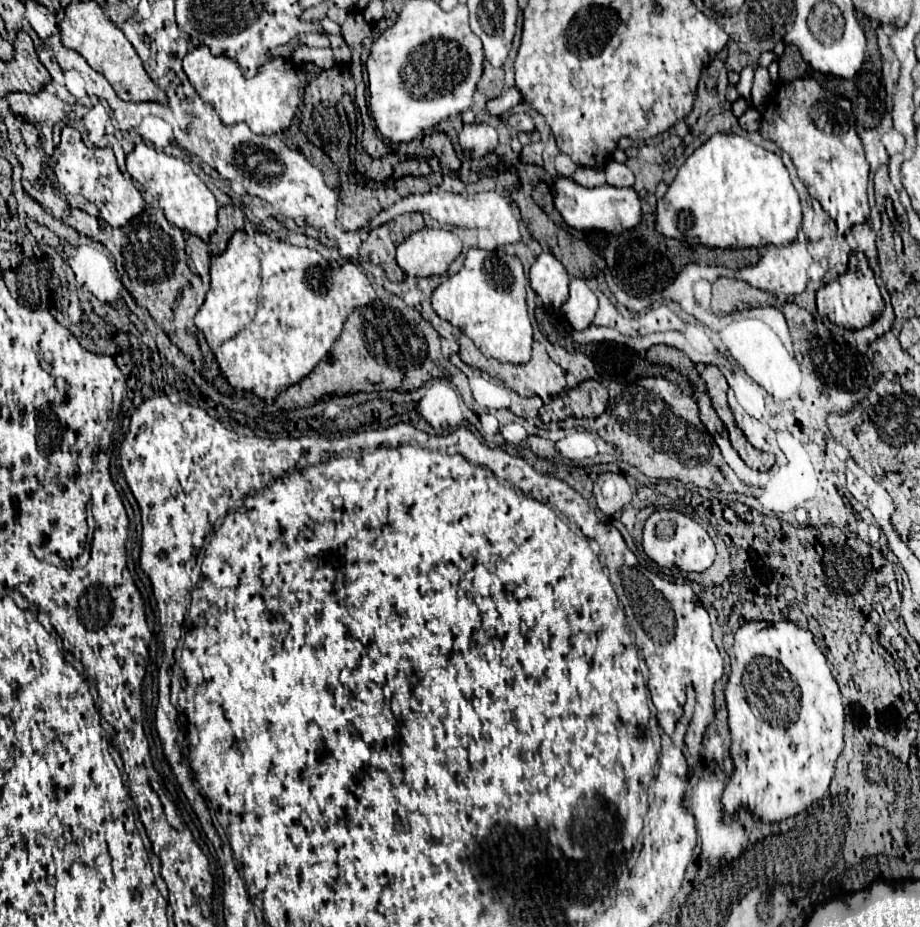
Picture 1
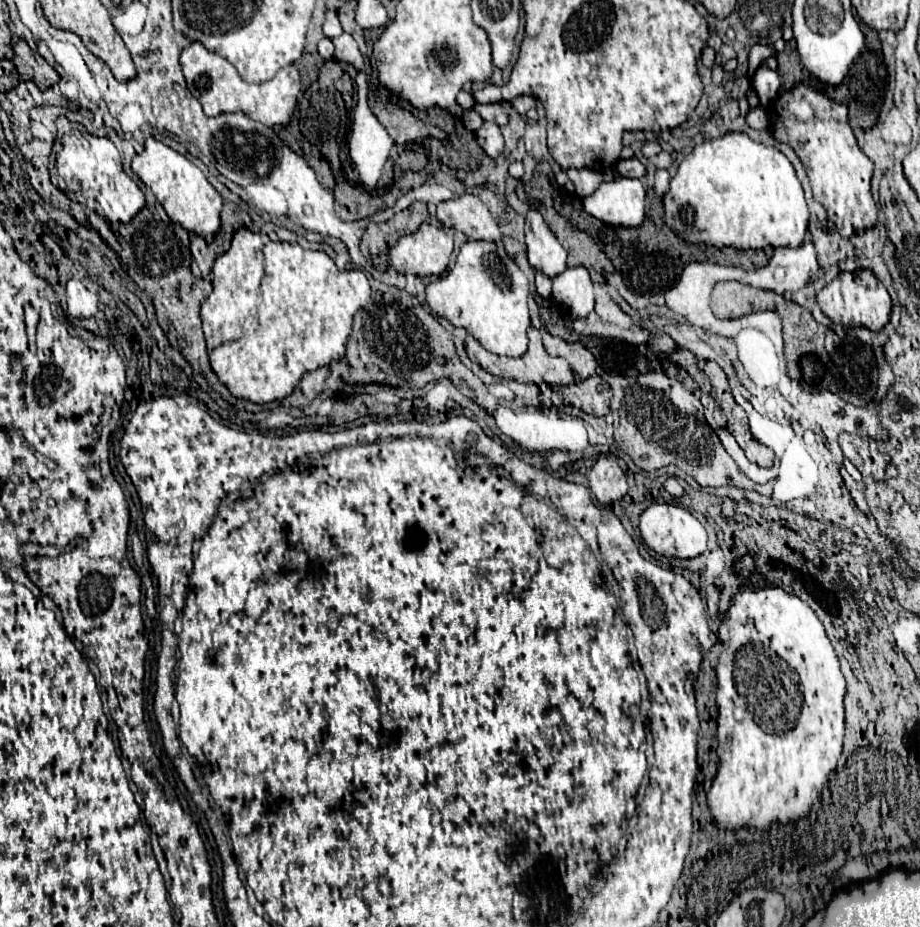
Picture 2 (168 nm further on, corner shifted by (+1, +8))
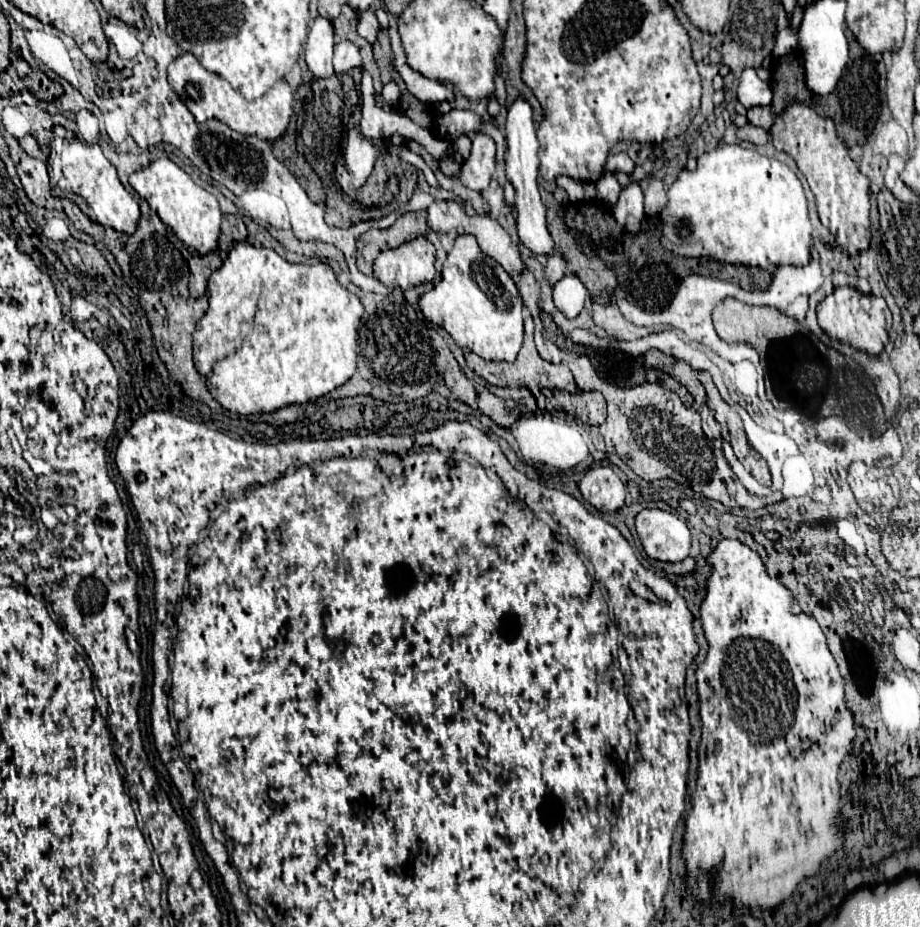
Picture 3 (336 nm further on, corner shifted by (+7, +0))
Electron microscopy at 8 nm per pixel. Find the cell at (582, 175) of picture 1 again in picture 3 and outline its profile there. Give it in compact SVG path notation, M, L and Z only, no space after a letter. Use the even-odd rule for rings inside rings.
M559 177L557 185L567 191L571 201L583 201L585 199L585 185L581 181L575 181L571 177Z

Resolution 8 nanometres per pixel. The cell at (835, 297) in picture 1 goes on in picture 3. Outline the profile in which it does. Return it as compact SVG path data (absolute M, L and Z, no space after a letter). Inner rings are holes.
M837 287L831 295L827 295L817 305L817 319L821 329L831 337L839 339L841 343L849 343L855 349L861 349L869 355L881 353L887 341L887 329L891 327L891 311L883 297L865 295L855 287Z

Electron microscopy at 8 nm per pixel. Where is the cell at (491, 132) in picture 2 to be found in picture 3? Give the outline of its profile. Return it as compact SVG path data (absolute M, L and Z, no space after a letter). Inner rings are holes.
M477 133L473 139L471 155L461 167L461 183L473 191L487 189L491 182L491 175L495 171L495 141L485 135Z

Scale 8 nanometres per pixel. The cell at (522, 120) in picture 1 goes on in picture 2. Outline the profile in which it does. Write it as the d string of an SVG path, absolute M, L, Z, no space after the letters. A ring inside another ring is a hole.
M475 103L475 105L473 105L473 109L481 115L482 119L485 119L485 121L493 121L493 123L496 123L500 127L506 125L509 121L509 116L498 103Z

